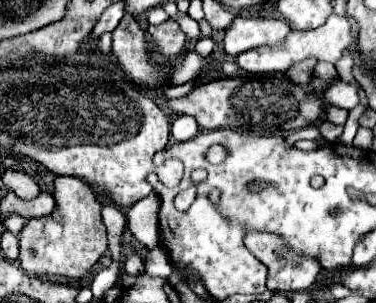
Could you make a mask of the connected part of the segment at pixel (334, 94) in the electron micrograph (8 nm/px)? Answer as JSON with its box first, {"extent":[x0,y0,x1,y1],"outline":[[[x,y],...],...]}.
{"extent":[325,80,359,110],"outline":[[[339,80],[325,90],[325,100],[343,110],[353,110],[359,104],[359,90],[355,84],[347,84]]]}

